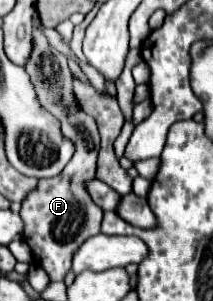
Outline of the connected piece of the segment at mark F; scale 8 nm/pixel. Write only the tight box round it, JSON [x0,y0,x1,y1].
[21,29,103,281]

